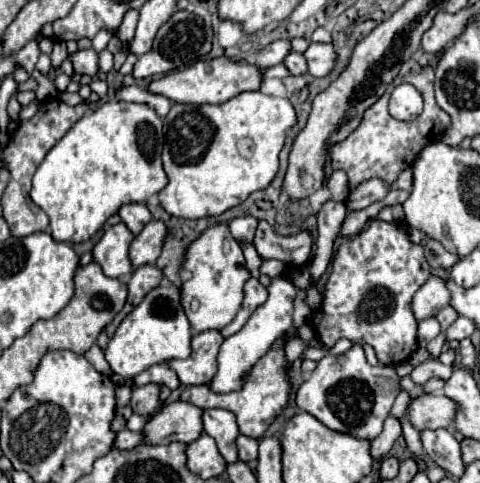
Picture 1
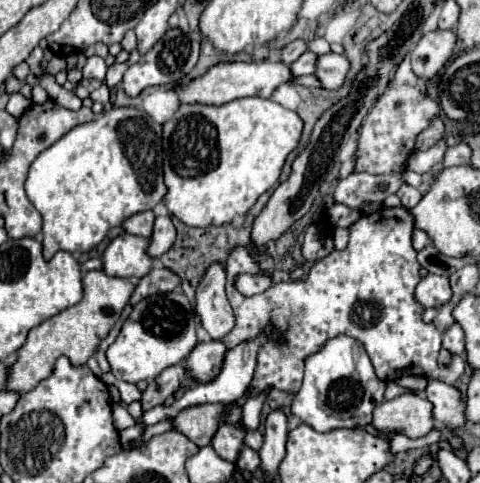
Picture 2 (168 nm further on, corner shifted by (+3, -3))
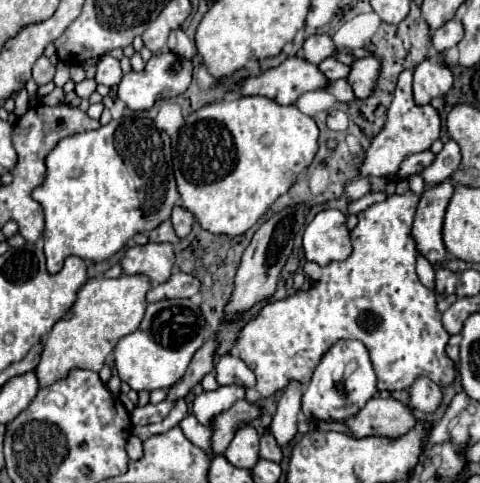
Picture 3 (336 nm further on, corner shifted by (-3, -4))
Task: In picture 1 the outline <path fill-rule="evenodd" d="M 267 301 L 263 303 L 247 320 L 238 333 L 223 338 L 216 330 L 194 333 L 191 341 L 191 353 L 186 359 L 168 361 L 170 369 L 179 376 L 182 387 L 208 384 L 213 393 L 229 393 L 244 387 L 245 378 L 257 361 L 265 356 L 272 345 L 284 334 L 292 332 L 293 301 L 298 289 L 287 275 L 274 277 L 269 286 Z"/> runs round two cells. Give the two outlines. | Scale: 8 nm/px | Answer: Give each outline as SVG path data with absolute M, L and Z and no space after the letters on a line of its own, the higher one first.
M287 275L272 278L272 282L266 288L269 292L267 301L251 314L251 318L238 333L224 338L217 356L217 374L208 384L209 390L213 393L241 390L244 387L247 374L250 373L250 369L253 369L257 361L269 352L269 349L279 338L294 330L292 322L293 301L298 289Z
M216 330L194 333L189 357L168 361L170 369L175 370L179 376L182 387L205 385L211 382L217 374L217 356L223 341L222 334Z

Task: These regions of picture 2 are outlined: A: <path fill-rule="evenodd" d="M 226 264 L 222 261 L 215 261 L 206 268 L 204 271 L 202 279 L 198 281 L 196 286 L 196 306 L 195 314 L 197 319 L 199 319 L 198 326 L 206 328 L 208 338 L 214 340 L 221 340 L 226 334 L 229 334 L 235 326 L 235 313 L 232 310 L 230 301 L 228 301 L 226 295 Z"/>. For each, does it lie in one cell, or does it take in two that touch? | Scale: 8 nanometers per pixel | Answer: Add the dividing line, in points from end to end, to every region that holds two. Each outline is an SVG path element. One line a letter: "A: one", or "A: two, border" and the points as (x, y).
A: one

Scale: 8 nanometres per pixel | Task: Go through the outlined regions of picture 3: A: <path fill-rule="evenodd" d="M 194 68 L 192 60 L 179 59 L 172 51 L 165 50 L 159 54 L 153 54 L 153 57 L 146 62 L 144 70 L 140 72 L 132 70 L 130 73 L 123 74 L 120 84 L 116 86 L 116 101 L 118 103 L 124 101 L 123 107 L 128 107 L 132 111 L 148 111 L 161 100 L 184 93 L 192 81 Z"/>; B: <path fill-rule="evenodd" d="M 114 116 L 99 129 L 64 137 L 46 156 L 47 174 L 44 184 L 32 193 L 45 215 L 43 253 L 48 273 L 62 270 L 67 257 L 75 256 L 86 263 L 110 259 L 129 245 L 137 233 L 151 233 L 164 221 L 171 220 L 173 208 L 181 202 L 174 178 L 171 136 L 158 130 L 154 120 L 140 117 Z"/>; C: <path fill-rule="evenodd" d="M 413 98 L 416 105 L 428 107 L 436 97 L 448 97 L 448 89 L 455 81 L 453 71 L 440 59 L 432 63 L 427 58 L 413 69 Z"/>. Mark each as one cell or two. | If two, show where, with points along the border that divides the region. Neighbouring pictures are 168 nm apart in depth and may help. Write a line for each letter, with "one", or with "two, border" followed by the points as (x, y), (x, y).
A: one
B: one
C: one

